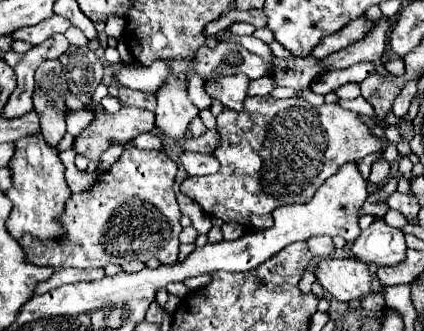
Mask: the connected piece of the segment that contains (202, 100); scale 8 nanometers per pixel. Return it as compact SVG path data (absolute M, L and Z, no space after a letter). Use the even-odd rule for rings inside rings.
M196 75L190 77L190 83L188 83L188 99L198 107L198 109L206 109L210 107L212 103L212 97L208 97L206 89L204 89L204 81Z

